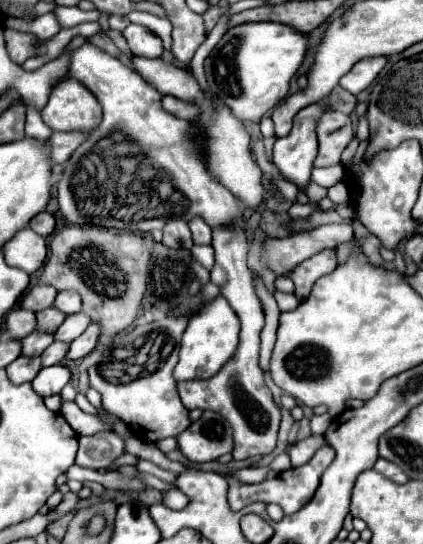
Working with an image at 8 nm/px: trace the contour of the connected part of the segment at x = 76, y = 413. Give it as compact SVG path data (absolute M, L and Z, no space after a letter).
M62 400L60 414L68 420L68 424L74 428L74 432L76 432L78 436L88 436L88 434L96 434L96 432L100 432L100 430L108 430L108 426L104 426L96 416L84 414L74 402Z

